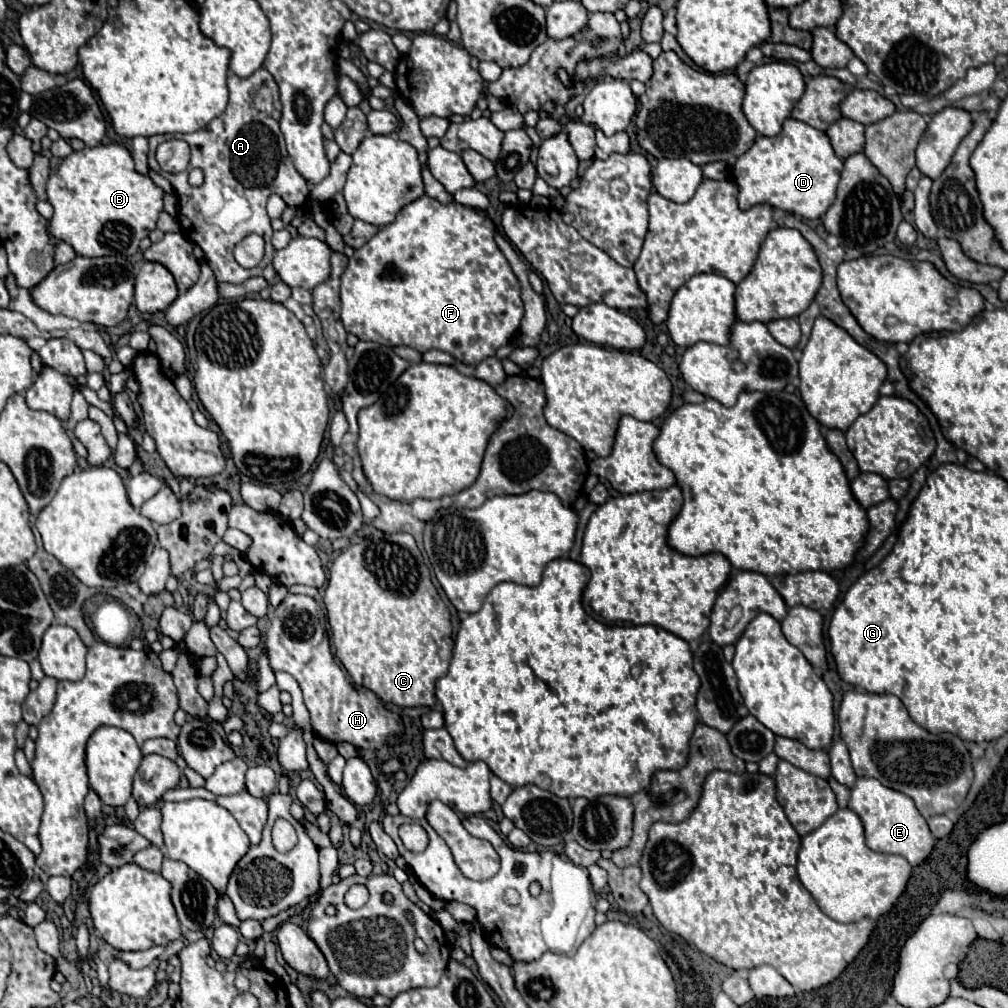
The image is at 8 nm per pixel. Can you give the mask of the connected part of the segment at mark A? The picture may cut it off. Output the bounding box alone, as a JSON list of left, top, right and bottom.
[149,67,309,285]

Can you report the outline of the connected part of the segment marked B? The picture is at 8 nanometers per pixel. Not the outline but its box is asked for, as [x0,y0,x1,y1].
[47,145,165,257]

